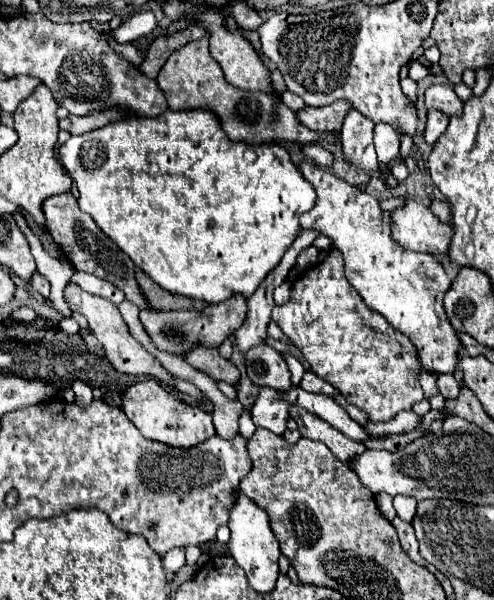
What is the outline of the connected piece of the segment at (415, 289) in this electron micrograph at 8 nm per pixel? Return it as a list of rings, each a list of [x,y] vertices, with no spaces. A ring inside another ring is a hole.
[[[300,162],[298,170],[318,194],[314,208],[300,216],[302,230],[318,230],[322,236],[332,240],[332,248],[340,250],[344,256],[346,278],[352,288],[368,308],[382,314],[398,332],[410,338],[426,370],[452,374],[462,346],[458,344],[456,330],[452,328],[442,304],[444,294],[450,288],[450,278],[442,264],[430,254],[412,252],[396,244],[392,240],[390,212],[384,212],[374,196],[312,162]]]

